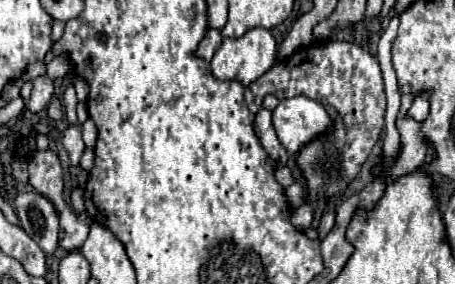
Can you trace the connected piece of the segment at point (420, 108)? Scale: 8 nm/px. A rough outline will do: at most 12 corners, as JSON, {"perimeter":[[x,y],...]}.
{"perimeter":[[418,92],[406,116],[416,122],[430,112],[430,92]]}

